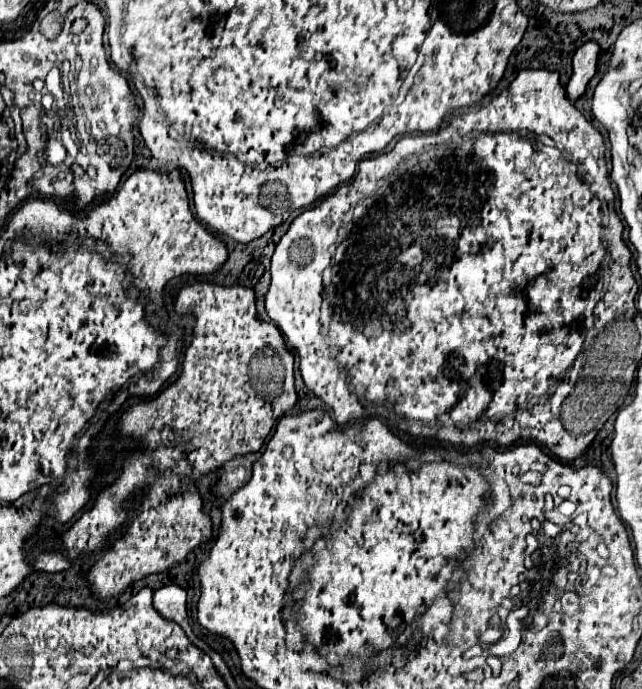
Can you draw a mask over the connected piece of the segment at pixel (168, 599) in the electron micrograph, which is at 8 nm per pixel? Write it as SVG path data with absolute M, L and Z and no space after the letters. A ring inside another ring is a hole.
M168 584L160 590L154 592L154 608L168 620L174 620L182 626L182 630L186 632L186 636L198 646L202 646L204 652L208 652L216 664L216 668L220 668L220 658L218 658L218 652L214 652L202 638L198 638L194 634L194 630L190 628L188 624L188 612L186 612L186 590L180 588L178 584Z

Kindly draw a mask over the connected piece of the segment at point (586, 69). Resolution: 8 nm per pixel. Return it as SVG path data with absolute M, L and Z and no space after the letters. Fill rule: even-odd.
M588 40L586 44L582 44L576 50L574 60L572 60L574 72L572 72L572 78L566 86L566 92L568 92L570 100L576 100L584 94L590 78L596 74L596 64L598 64L600 54L602 54L602 48L596 40Z

